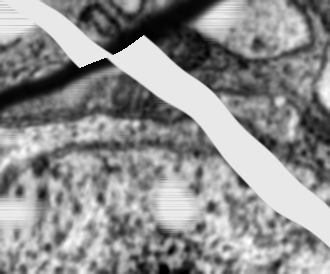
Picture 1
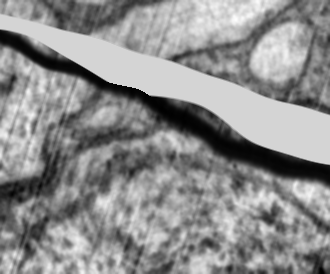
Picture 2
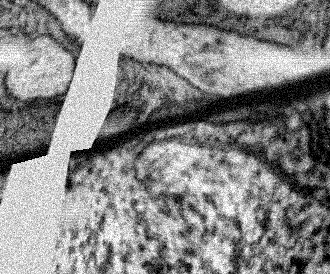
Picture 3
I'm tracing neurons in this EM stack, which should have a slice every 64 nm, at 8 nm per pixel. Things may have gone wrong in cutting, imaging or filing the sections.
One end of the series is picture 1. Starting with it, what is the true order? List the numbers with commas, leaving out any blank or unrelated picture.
1, 3, 2

